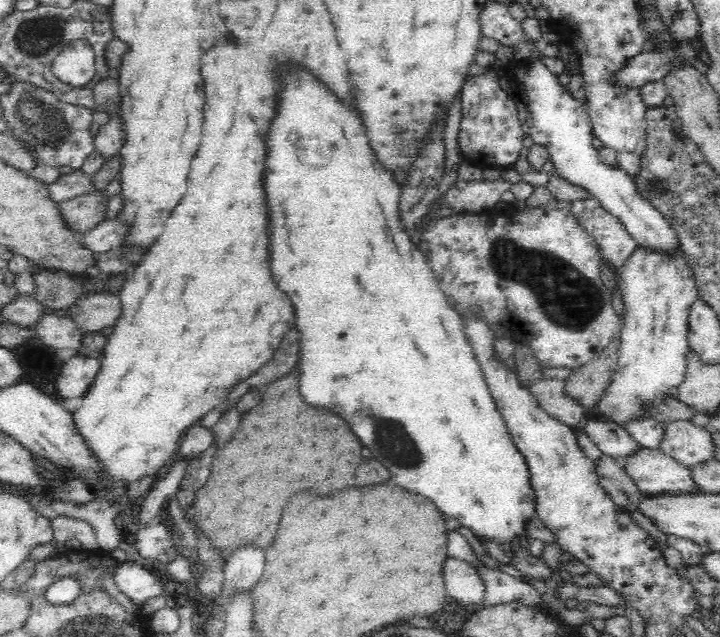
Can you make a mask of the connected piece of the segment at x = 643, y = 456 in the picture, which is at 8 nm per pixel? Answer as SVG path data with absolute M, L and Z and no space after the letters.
M644 447L621 463L644 497L680 497L701 492L691 470L659 448Z

